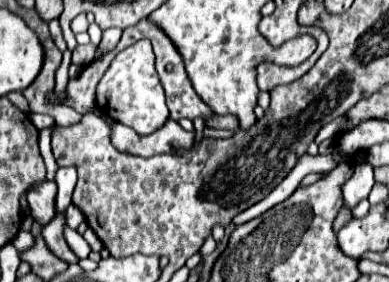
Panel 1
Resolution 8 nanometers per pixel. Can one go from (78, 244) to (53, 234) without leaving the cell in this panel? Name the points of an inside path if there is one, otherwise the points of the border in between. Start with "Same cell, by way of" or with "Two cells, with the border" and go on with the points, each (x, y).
Two cells, with the border (67, 226), (65, 228), (65, 238), (67, 239), (70, 249), (74, 251), (74, 253), (79, 257), (79, 259)

